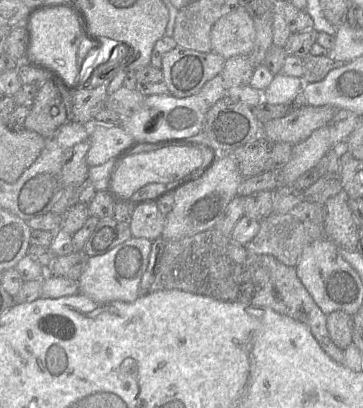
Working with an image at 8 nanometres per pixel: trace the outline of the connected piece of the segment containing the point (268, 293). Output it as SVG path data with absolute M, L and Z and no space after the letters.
M258 255L259 264L268 270L268 281L259 288L254 295L251 304L256 307L267 307L277 313L288 316L308 328L324 351L324 353L333 361L343 364L344 363L344 350L339 348L331 339L327 329L327 315L322 312L318 305L314 302L313 298L304 287L299 277L297 276L296 269L291 266L286 266L271 255Z

